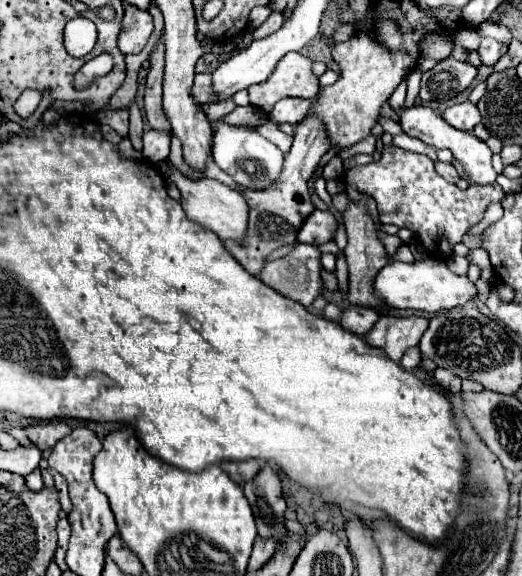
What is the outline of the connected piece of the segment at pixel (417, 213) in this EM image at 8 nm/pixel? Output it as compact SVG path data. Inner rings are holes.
M395 145L385 149L377 163L349 169L345 173L345 185L355 187L359 193L371 195L377 201L381 223L391 223L415 231L431 257L441 261L449 259L453 253L453 243L459 243L465 231L483 219L485 209L491 203L501 203L505 197L497 183L459 189L457 185L447 183L441 175L437 175L433 161L427 155L403 151Z

